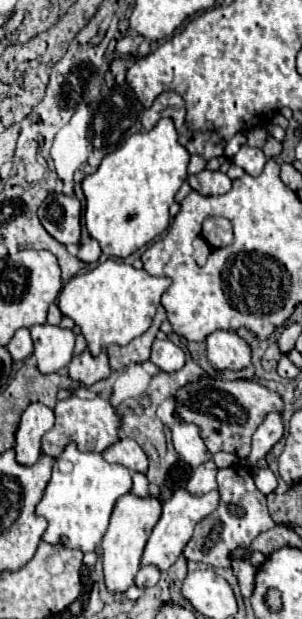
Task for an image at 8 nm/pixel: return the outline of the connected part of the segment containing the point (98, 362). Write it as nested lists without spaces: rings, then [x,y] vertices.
[[[89,348],[83,350],[81,354],[73,356],[73,360],[69,362],[67,372],[75,382],[81,382],[83,386],[91,386],[97,380],[103,380],[103,378],[107,378],[111,374],[107,352],[101,350],[97,356],[93,356],[89,352]]]

